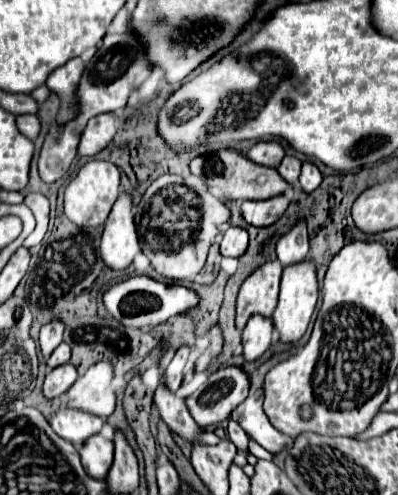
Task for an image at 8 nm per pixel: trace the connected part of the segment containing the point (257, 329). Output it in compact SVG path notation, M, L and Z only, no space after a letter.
M252 315L244 327L242 343L244 343L244 357L246 361L258 359L270 345L274 333L274 325L270 317Z

